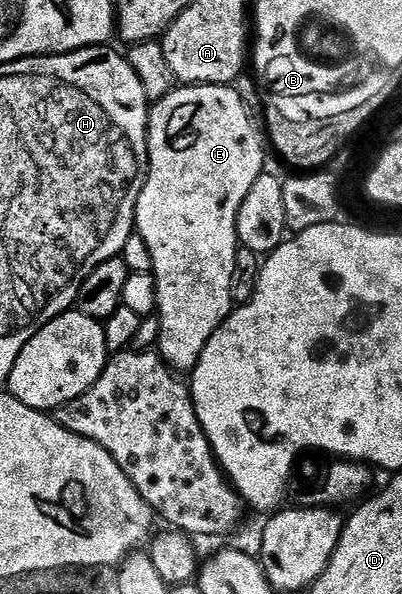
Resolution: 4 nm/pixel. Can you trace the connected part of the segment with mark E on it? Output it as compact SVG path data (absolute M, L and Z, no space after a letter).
M181 85L174 87L166 97L156 102L149 110L149 176L146 177L145 186L139 195L135 229L146 240L146 245L150 249L153 260L151 273L157 279L155 290L156 315L161 321L159 352L161 358L178 374L188 374L197 366L199 355L203 355L203 347L207 347L211 335L215 335L217 328L227 320L235 308L231 295L231 279L235 275L235 259L239 248L237 216L239 215L239 207L243 207L243 199L247 199L247 191L251 191L255 179L259 179L259 175L266 172L264 144L266 145L263 134L255 131L250 124L250 118L247 116L243 100L233 87L227 85Z

